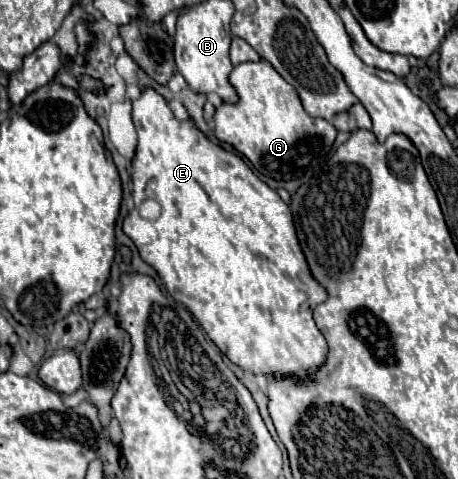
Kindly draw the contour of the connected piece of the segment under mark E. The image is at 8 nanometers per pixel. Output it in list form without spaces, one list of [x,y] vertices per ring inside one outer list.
[[[145,87],[131,105],[137,129],[137,147],[131,159],[135,207],[125,217],[123,231],[133,239],[141,259],[159,273],[169,295],[193,313],[211,341],[235,365],[265,377],[305,377],[317,371],[325,361],[327,341],[313,321],[313,309],[327,299],[327,293],[307,269],[289,205],[239,155],[209,141],[193,119],[177,119],[155,89]]]

